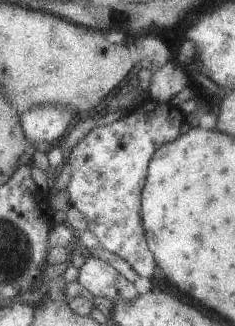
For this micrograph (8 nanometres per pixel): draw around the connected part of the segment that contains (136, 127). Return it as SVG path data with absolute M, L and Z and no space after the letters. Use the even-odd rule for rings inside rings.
M148 99L120 120L108 126L95 127L72 147L70 160L72 176L68 183L70 203L84 215L88 229L103 245L103 249L119 255L131 264L140 277L153 279L153 269L157 267L153 253L150 252L145 228L142 222L142 191L146 184L148 165L159 147L172 142L181 134L180 127L186 121L186 115L178 106L170 103L160 104Z

